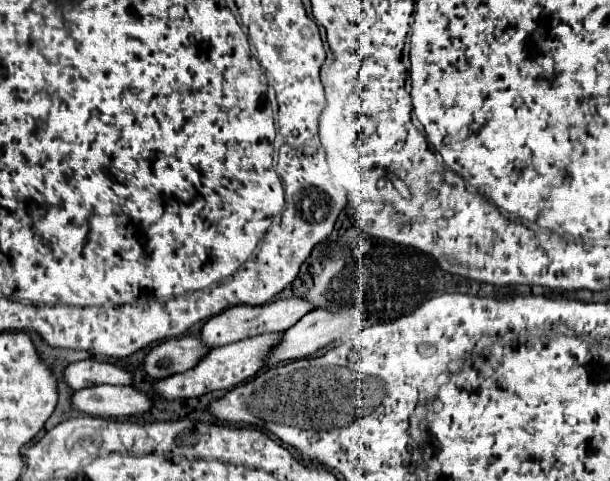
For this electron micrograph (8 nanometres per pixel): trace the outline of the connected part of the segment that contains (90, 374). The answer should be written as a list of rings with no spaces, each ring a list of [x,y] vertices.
[[[94,359],[68,365],[64,371],[64,379],[76,391],[84,387],[92,387],[92,385],[102,385],[102,383],[110,383],[110,385],[132,385],[134,383],[134,375],[128,373],[126,369],[112,365],[112,363],[100,363]]]

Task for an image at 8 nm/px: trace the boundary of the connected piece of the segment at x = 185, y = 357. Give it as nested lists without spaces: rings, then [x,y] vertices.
[[[200,333],[168,339],[154,347],[144,359],[144,371],[152,379],[166,379],[176,373],[186,373],[198,365],[202,357],[210,353],[208,345],[200,341]]]

